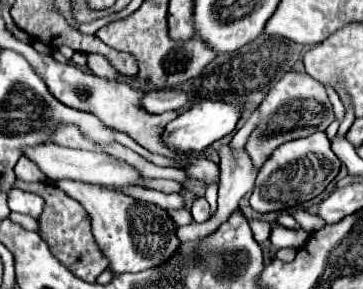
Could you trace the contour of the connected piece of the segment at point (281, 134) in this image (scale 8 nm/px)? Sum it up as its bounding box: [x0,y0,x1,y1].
[246,72,334,168]

